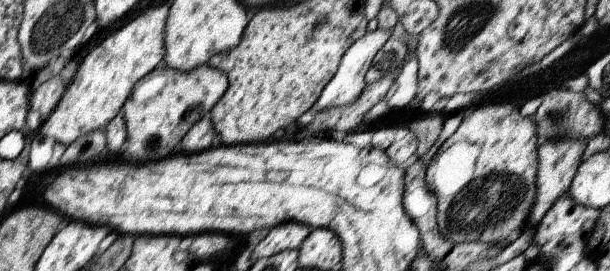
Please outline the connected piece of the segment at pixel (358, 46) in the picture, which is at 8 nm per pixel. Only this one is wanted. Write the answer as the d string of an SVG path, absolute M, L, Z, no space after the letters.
M377 28L357 39L342 56L336 75L326 84L313 107L314 112L352 103L367 84L365 75L377 51L390 39L392 30Z

